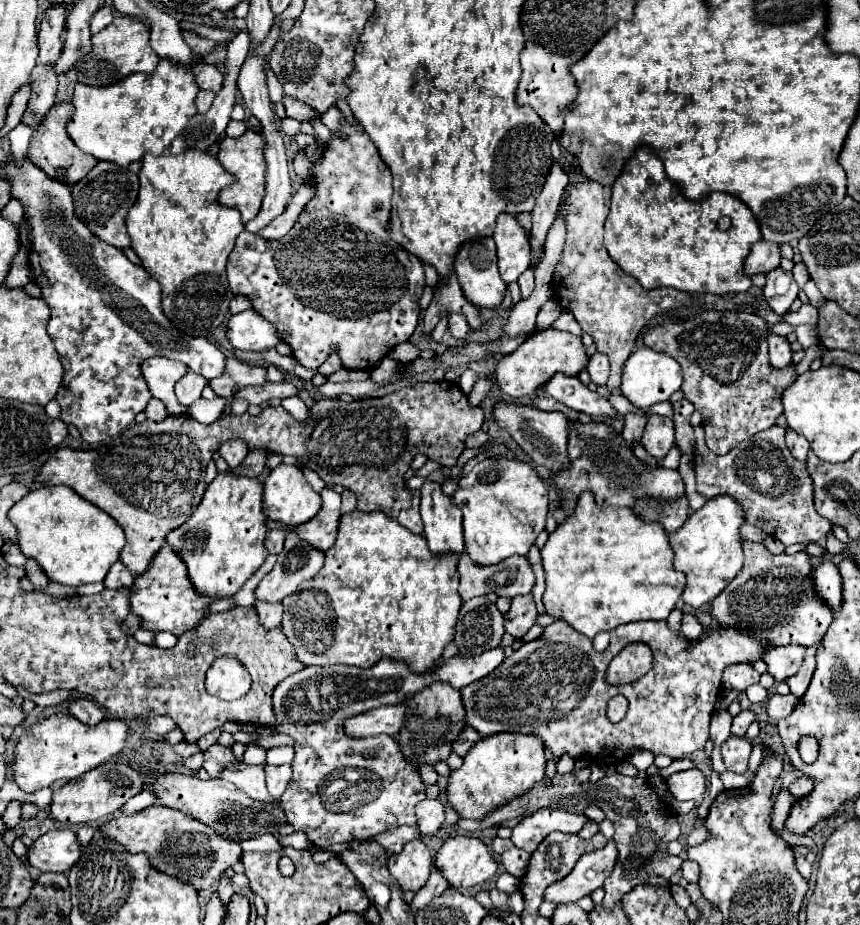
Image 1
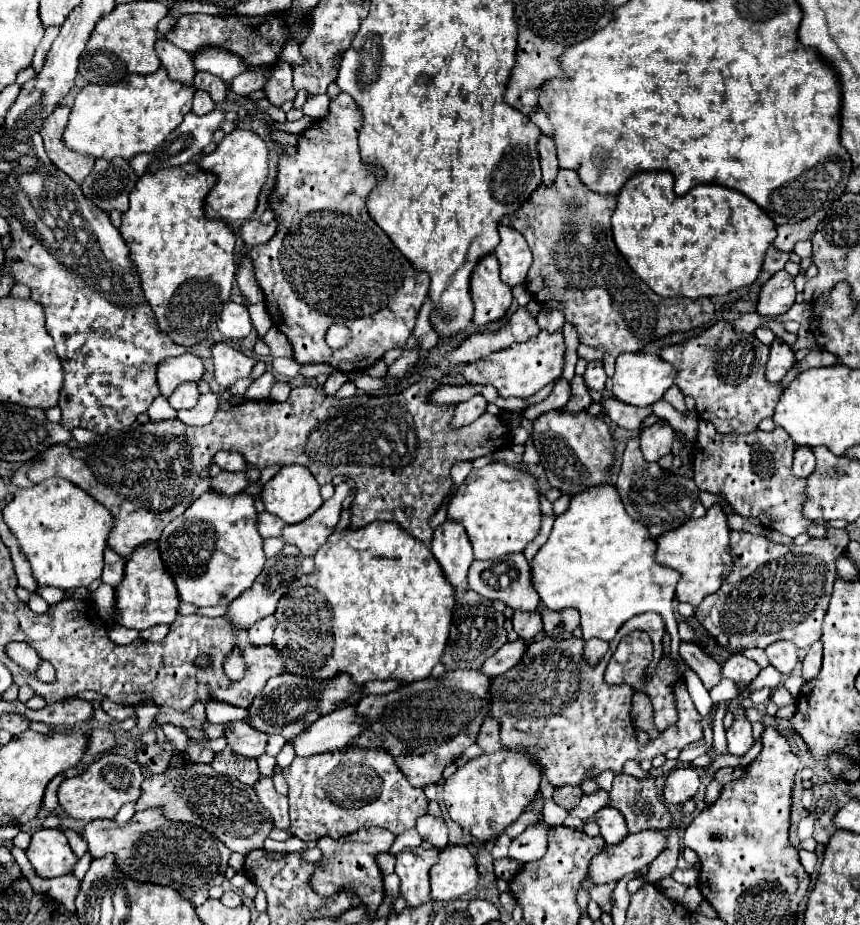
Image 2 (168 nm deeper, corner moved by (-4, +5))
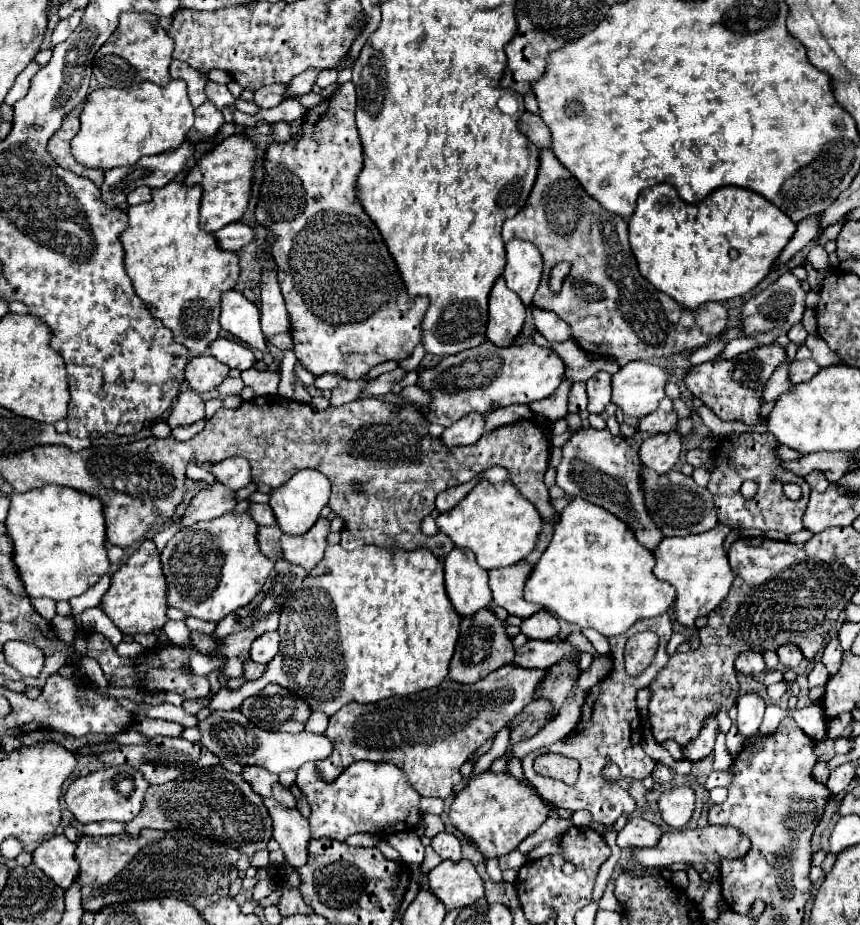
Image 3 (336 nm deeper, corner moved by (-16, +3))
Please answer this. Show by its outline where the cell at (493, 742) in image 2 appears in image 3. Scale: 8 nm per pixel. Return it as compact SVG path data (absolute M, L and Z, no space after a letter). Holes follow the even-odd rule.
M546 699L532 701L528 707L524 707L524 711L510 721L510 745L516 745L522 739L536 735L548 723L550 711L552 705Z

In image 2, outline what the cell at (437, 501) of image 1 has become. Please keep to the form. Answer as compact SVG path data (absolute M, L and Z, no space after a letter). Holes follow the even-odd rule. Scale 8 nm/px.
M452 521L442 523L434 531L432 553L440 563L444 577L454 587L456 593L464 593L468 589L468 569L474 561L472 545L468 545L468 537L460 525L452 525Z

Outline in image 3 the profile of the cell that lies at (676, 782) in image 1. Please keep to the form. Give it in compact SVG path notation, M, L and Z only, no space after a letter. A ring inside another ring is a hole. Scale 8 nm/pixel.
M686 785L664 791L662 797L658 799L658 807L664 823L674 829L682 829L688 823L688 819L692 817L694 805L696 805L696 793L692 787L686 787Z

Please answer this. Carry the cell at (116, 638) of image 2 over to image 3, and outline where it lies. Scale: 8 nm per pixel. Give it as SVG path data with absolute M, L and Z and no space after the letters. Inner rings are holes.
M120 641L118 647L116 647L116 651L118 651L120 657L136 657L136 655L140 655L144 649L142 649L140 643L136 643L136 641L130 641L130 643Z

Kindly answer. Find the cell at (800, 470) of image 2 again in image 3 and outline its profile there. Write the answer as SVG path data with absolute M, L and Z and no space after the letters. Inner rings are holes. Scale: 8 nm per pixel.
M812 471L812 473L808 473L804 479L806 479L806 483L808 483L814 491L820 491L820 493L830 485L830 481L826 479L826 475L820 475L820 471Z

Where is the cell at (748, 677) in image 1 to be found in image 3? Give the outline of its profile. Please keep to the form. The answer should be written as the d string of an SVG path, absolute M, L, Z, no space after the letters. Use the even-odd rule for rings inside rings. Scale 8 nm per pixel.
M754 651L740 653L736 659L736 671L740 671L742 675L752 675L752 677L764 673L766 663L762 659L762 653L754 653Z

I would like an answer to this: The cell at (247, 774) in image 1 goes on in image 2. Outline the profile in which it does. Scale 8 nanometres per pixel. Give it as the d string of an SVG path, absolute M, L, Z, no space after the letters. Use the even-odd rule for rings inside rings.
M262 777L260 783L254 787L260 803L268 809L272 817L274 829L290 829L290 819L288 819L288 799L280 793L274 791L272 779Z

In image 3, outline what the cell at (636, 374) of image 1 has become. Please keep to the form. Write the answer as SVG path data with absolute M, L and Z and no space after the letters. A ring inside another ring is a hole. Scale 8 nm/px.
M630 361L612 377L612 403L626 415L640 419L656 411L660 399L666 397L666 383L666 369L646 361Z

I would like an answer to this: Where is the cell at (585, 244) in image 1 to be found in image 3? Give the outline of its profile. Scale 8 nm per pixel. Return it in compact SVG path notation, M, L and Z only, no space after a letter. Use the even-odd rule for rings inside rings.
M540 151L540 171L526 207L516 217L504 221L502 239L510 241L514 237L532 241L544 257L542 281L536 289L532 305L558 313L566 323L570 323L572 339L578 343L578 347L592 355L614 359L622 367L634 359L650 361L656 357L702 347L708 341L718 339L726 329L728 313L722 303L704 303L698 309L686 309L640 275L628 243L628 223L620 215L604 209L596 199L592 199L584 191L584 187L580 187L578 179L562 167L552 151ZM562 261L568 261L572 269L564 279L562 289L558 293L552 293L550 271Z

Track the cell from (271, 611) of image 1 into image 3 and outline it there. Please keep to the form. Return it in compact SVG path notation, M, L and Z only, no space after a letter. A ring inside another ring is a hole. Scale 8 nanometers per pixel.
M270 631L260 635L254 643L252 643L252 659L258 663L268 663L270 659L274 659L274 655L280 649L280 633L278 631Z

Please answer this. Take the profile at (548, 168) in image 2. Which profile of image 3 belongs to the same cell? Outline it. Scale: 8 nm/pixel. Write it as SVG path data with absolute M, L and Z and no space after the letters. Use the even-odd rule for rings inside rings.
M524 113L520 123L518 123L520 131L540 149L540 147L548 147L552 149L550 145L550 131L548 131L548 125L538 117L538 115L530 115L530 113Z

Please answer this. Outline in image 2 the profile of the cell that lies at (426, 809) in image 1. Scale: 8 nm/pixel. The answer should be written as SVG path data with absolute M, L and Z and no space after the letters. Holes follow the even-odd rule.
M426 813L424 817L418 817L416 829L418 829L420 837L424 841L428 841L434 849L440 849L440 851L446 849L446 845L448 845L448 827L446 827L444 821Z

